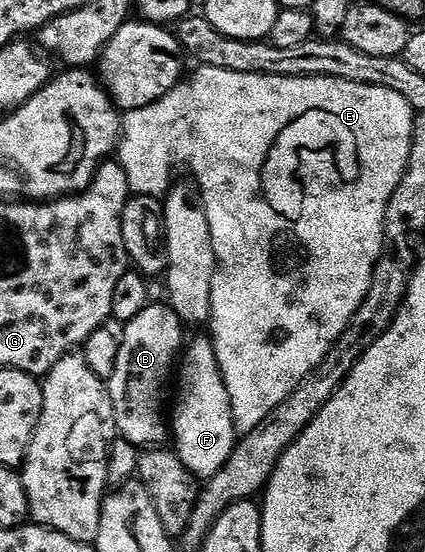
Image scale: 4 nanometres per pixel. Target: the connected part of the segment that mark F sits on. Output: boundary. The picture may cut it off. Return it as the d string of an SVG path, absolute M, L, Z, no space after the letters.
M209 336L198 337L185 346L176 373L176 389L177 385L178 398L172 401L173 452L193 477L209 479L228 463L236 444L232 399Z

